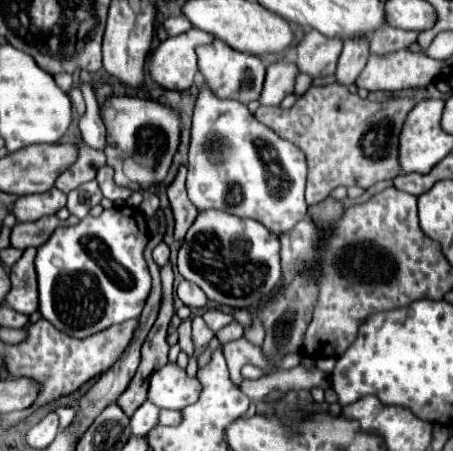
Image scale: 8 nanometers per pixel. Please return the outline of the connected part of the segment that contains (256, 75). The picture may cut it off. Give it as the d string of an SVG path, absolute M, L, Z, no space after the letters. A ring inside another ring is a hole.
M213 41L211 45L203 45L197 49L197 61L199 61L199 73L203 77L203 83L211 89L215 97L235 99L245 105L259 99L263 79L265 79L265 65L257 55L239 53L223 41Z

